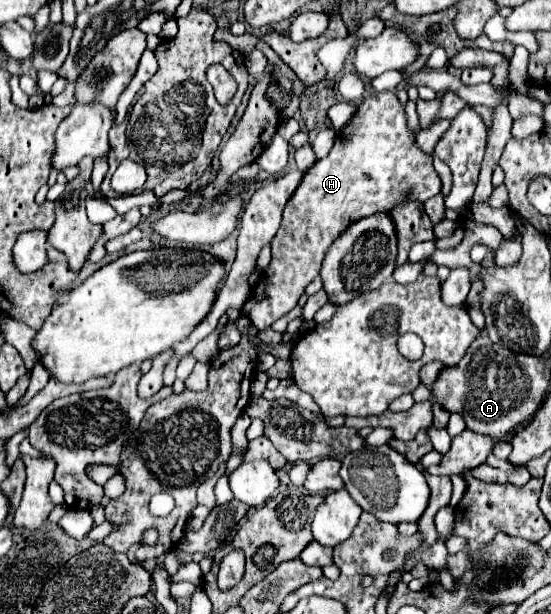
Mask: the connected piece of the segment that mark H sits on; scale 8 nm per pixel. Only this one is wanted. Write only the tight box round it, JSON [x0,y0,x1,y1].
[241,92,441,330]

